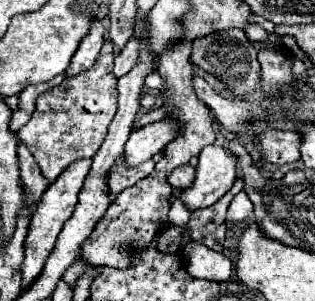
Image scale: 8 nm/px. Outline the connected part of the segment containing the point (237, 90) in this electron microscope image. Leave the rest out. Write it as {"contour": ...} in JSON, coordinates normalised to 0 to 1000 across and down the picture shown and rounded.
{"contour":[[[765,93],[702,100],[689,113],[663,113],[663,120],[638,120],[638,126],[613,133],[606,206],[625,213],[632,226],[644,226],[651,239],[689,252],[695,266],[708,266],[746,319],[778,319],[778,312],[803,306],[816,259],[822,259],[822,233],[829,233],[822,206],[816,206],[816,166],[803,159],[803,146],[790,140],[790,126],[778,120],[778,106]]]}

